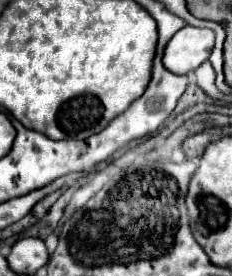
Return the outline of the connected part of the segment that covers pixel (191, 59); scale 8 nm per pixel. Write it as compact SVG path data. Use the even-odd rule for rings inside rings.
M185 25L171 37L163 51L163 65L175 75L187 75L209 59L215 43L211 29L197 29Z

